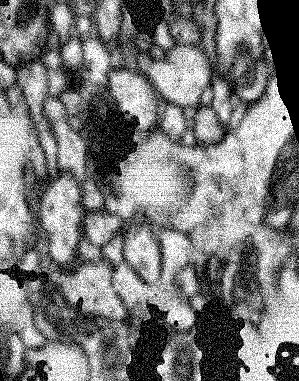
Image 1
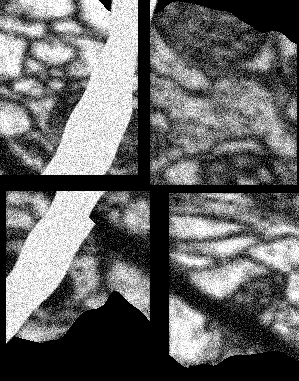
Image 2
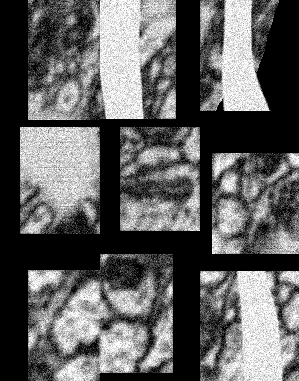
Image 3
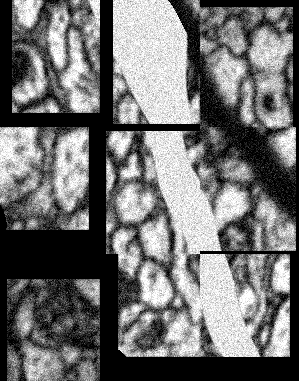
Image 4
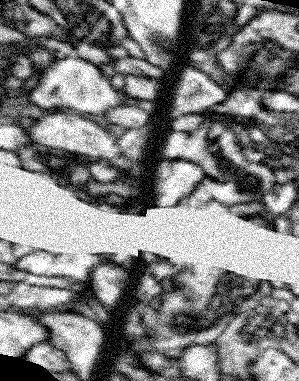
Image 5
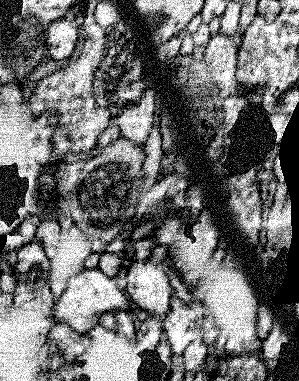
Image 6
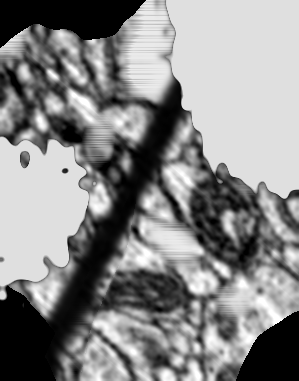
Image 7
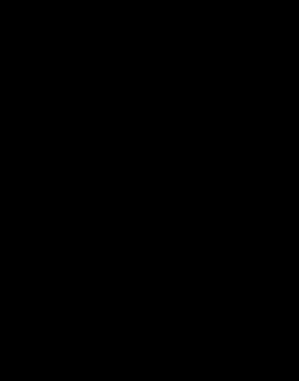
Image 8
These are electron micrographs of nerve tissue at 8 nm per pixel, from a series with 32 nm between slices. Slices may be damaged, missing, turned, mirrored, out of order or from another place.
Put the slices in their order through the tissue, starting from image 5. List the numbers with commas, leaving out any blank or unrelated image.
5, 1, 7, 6, 4, 2, 3

